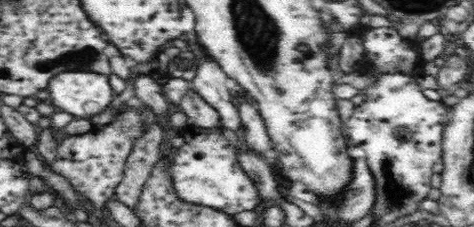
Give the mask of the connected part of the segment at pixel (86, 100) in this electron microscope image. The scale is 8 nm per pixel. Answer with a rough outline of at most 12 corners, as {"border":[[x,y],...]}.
{"border":[[62,72],[47,91],[52,106],[78,118],[113,99],[109,77]]}

